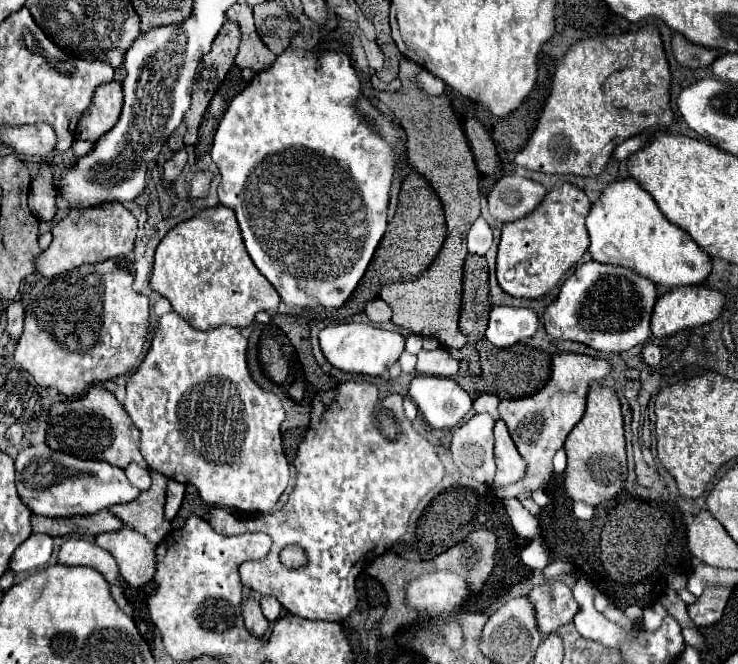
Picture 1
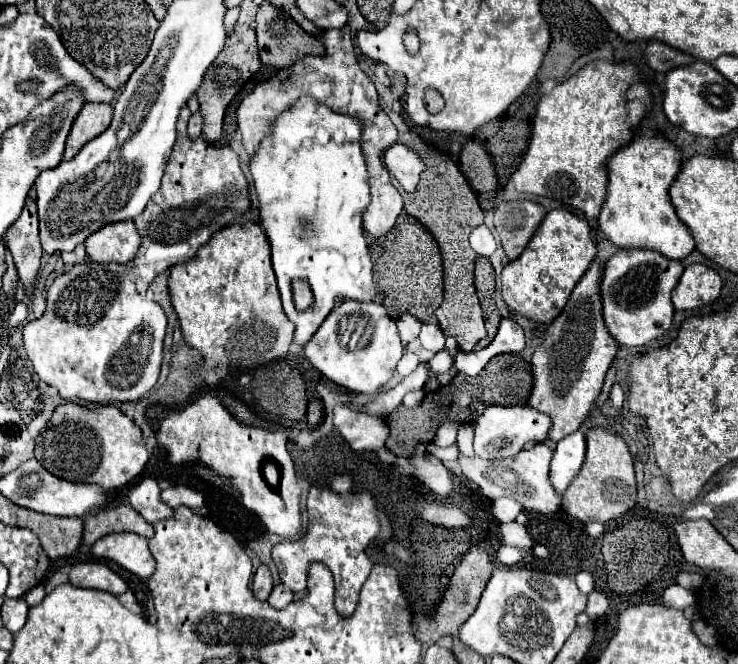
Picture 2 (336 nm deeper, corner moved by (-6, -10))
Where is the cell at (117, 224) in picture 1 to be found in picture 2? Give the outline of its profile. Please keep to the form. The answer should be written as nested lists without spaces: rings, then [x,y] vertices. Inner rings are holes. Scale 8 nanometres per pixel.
[[[131,220],[115,222],[93,232],[85,240],[87,256],[93,262],[117,262],[127,264],[137,254],[141,236]]]

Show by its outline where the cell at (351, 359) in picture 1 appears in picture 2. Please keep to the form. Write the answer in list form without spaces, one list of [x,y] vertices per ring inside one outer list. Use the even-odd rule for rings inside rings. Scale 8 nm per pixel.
[[[345,300],[329,314],[329,318],[325,318],[305,346],[305,356],[331,382],[345,386],[351,392],[375,394],[391,380],[403,350],[405,346],[399,338],[397,324],[381,304]]]

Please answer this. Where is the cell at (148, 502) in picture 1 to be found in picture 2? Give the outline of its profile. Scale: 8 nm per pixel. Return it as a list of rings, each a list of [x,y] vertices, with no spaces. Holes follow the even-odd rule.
[[[119,504],[105,508],[97,514],[85,518],[83,526],[83,544],[91,546],[95,540],[113,534],[113,532],[135,532],[139,536],[151,538],[153,526],[141,518],[129,504]]]

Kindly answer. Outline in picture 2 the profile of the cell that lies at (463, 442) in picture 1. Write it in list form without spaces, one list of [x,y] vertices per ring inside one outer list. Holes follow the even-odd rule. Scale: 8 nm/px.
[[[527,404],[517,406],[489,406],[473,424],[475,428],[475,454],[487,460],[515,456],[523,450],[525,442],[543,442],[547,440],[547,432],[551,426],[549,414],[537,412]]]

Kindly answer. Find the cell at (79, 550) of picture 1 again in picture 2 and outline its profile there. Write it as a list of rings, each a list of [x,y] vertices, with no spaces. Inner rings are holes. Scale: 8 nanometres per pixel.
[[[85,562],[85,564],[75,564],[69,572],[69,582],[79,588],[93,588],[93,590],[103,590],[113,596],[119,596],[127,592],[127,584],[121,576],[117,576],[109,566],[99,564],[99,562]]]

